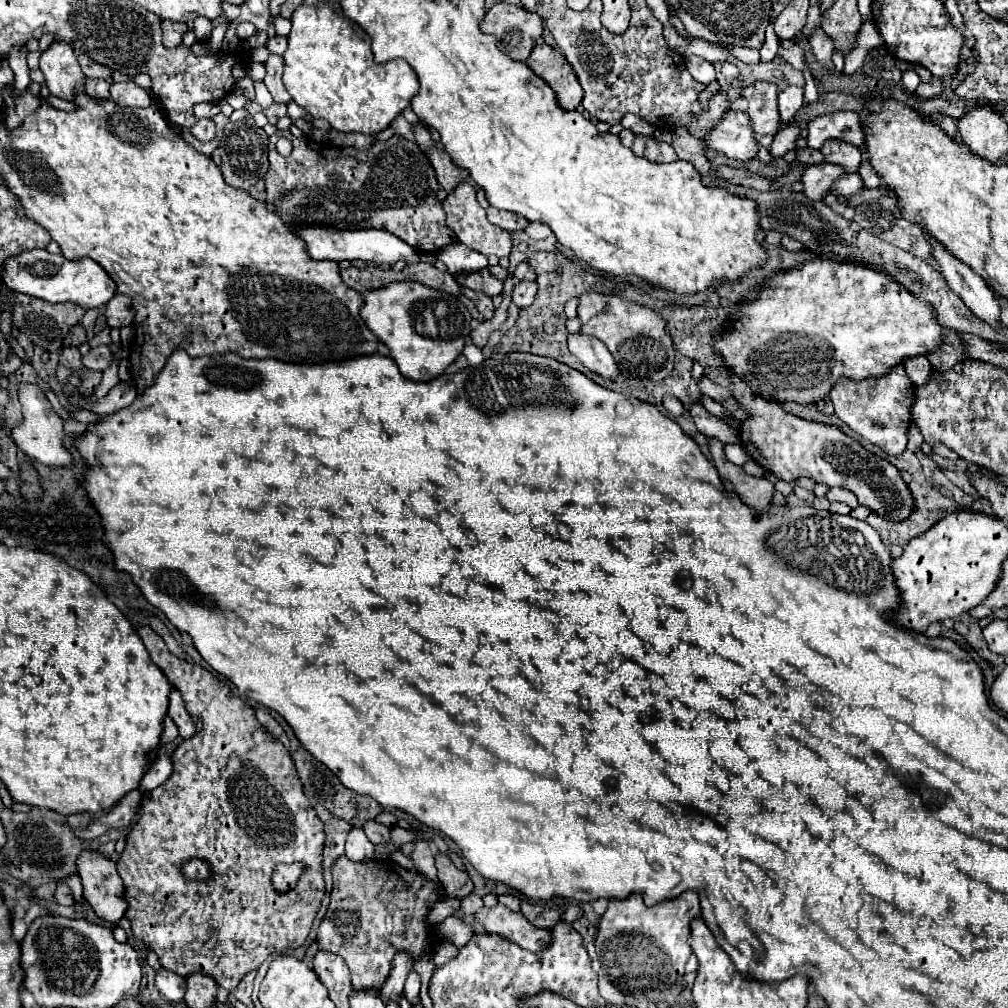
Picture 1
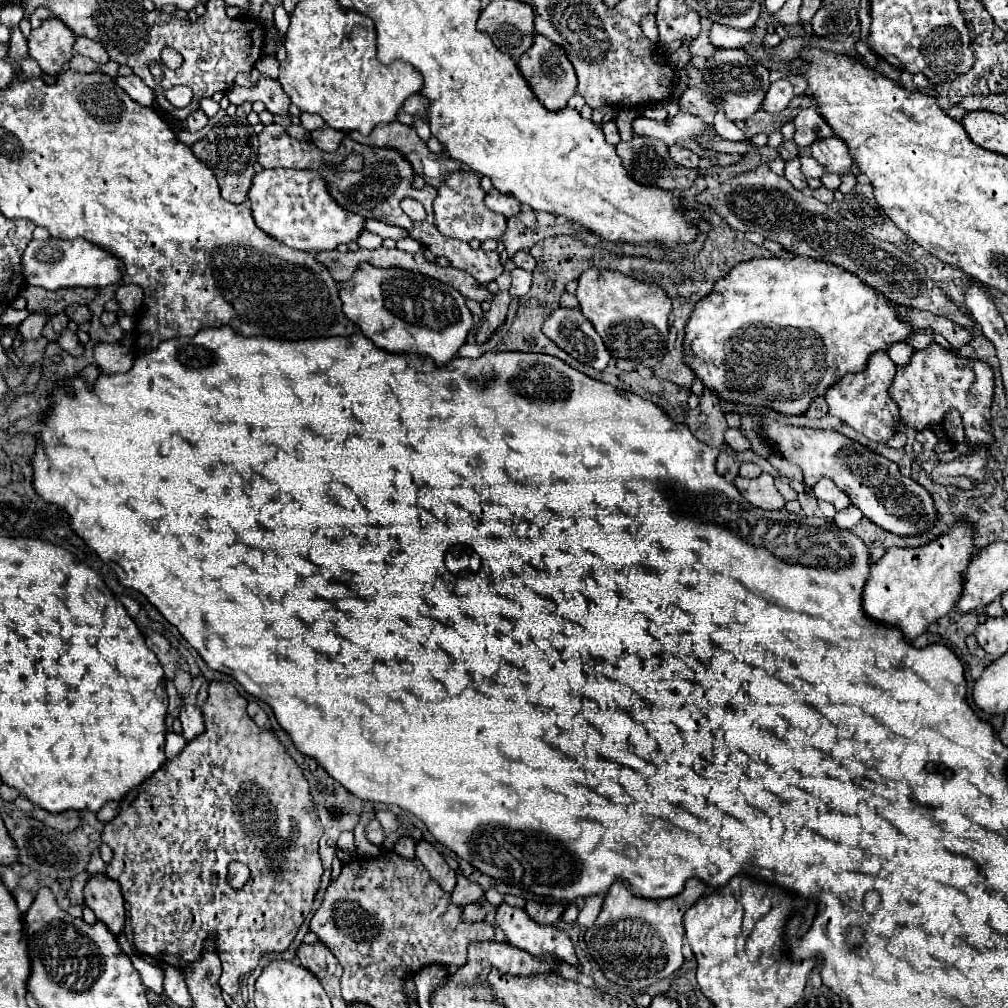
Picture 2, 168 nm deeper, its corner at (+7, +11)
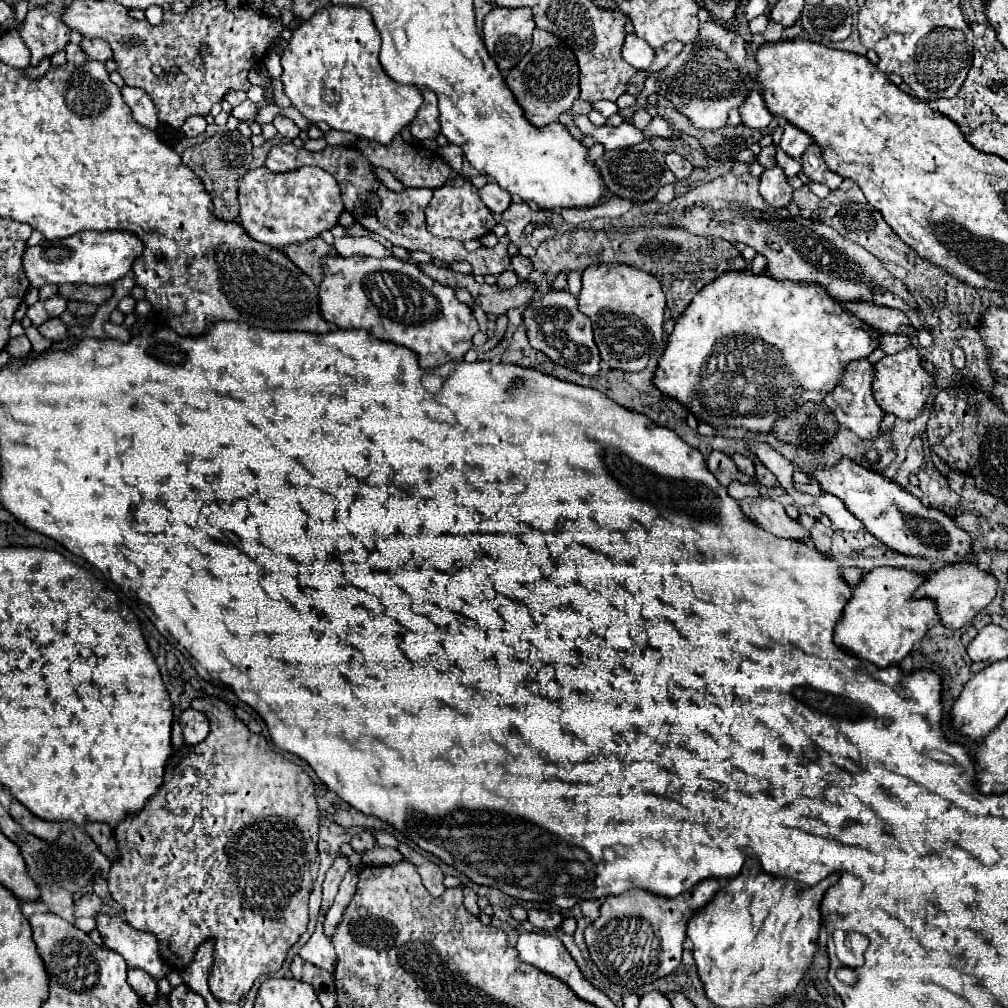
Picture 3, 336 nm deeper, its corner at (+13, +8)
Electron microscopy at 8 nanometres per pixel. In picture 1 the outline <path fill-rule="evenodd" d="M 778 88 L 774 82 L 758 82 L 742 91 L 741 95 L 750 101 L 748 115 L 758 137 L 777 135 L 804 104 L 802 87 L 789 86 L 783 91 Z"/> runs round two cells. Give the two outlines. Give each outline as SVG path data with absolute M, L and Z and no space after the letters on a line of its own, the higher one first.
M758 82L743 89L742 96L748 101L748 115L757 136L777 135L784 126L780 119L778 102L779 87L771 82Z
M789 86L783 91L779 90L777 102L780 119L784 125L788 125L794 116L797 116L798 110L801 110L803 102L804 89L802 87Z

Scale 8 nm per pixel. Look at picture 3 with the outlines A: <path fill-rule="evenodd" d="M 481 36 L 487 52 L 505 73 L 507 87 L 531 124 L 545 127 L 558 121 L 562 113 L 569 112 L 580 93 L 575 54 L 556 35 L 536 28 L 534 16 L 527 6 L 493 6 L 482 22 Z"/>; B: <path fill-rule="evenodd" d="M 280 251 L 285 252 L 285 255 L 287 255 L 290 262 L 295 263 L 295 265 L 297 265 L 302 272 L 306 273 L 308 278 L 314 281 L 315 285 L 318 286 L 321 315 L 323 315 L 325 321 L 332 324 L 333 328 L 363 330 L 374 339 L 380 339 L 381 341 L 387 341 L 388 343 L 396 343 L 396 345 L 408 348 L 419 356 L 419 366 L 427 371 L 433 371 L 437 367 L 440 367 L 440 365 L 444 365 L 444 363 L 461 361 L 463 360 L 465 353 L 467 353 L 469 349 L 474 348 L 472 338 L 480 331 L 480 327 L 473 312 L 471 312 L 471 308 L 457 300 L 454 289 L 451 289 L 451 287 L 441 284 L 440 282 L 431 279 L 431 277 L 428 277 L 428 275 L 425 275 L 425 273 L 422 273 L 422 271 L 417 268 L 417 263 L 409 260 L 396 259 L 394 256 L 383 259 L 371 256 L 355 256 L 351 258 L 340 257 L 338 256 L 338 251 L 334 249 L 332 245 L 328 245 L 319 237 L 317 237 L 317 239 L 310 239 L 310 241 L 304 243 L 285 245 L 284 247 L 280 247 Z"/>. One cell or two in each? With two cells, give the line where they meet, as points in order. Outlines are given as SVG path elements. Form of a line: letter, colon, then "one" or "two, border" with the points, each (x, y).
A: two, border (536, 28), (531, 34), (531, 46), (520, 60), (505, 73)
B: two, border (337, 256), (328, 256), (321, 263), (323, 266), (323, 277), (318, 286)

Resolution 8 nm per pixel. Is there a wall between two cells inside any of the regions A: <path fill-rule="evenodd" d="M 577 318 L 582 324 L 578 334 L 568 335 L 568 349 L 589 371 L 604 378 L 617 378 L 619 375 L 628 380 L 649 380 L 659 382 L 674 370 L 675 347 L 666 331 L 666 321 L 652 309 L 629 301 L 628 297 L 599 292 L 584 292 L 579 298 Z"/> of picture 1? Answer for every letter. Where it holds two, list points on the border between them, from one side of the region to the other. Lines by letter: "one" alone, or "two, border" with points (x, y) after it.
A: two, border (579, 333), (582, 332), (596, 337), (613, 358), (620, 374)

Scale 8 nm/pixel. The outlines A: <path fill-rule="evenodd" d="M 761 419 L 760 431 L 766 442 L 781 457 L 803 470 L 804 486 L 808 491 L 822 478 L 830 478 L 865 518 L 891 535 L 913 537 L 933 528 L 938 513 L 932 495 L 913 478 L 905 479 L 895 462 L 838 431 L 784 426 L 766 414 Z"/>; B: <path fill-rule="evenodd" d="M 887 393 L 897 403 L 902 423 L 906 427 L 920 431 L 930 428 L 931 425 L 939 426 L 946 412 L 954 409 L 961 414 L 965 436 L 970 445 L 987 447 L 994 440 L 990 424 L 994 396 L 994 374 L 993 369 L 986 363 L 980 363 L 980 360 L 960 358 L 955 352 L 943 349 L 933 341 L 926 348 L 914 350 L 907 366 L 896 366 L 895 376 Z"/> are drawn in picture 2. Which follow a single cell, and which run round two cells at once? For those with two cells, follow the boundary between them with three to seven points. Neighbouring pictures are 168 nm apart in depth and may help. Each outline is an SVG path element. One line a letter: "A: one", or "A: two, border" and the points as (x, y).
A: one
B: one

